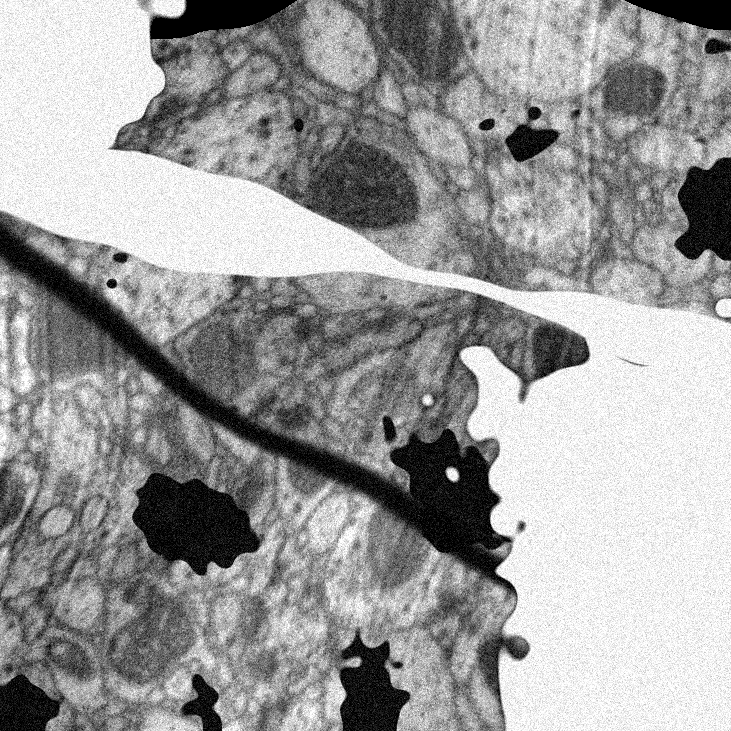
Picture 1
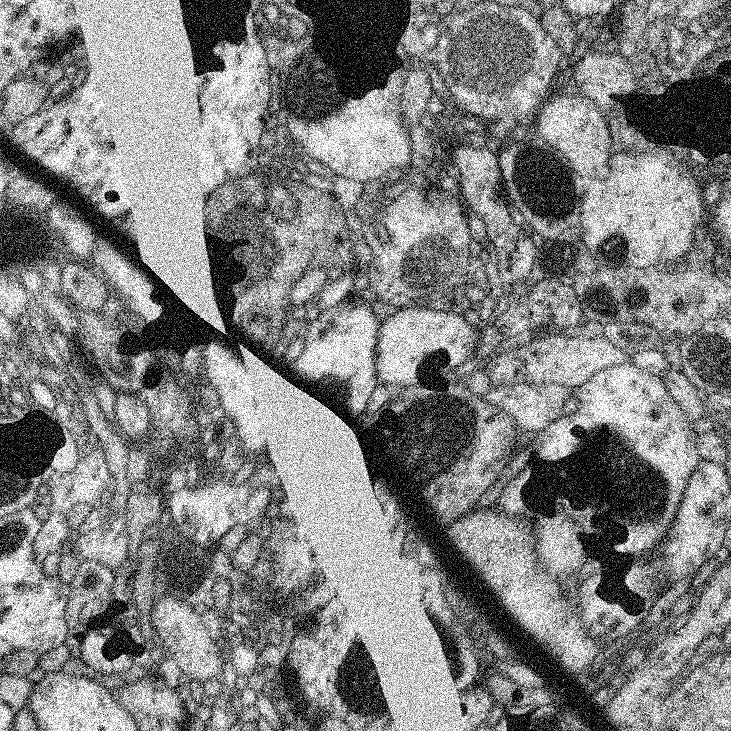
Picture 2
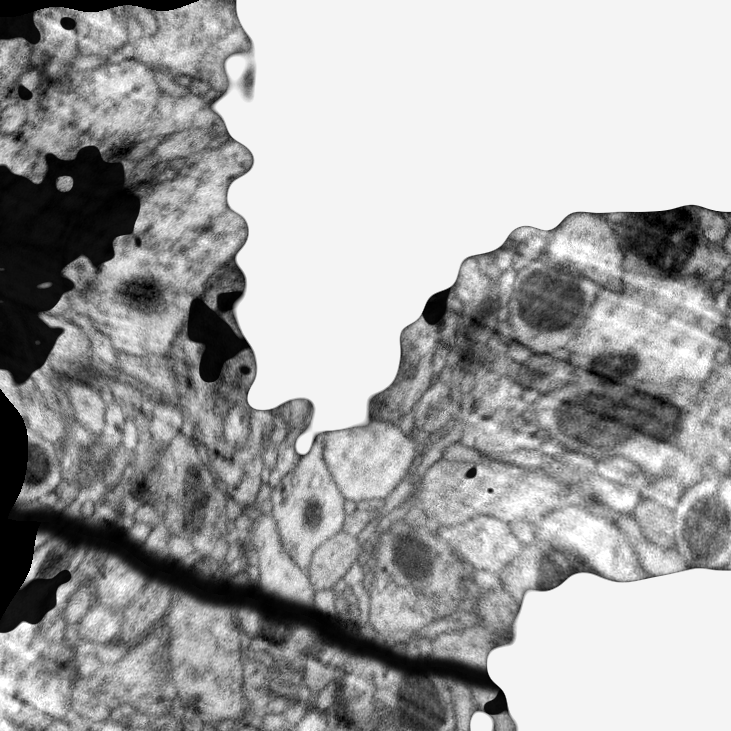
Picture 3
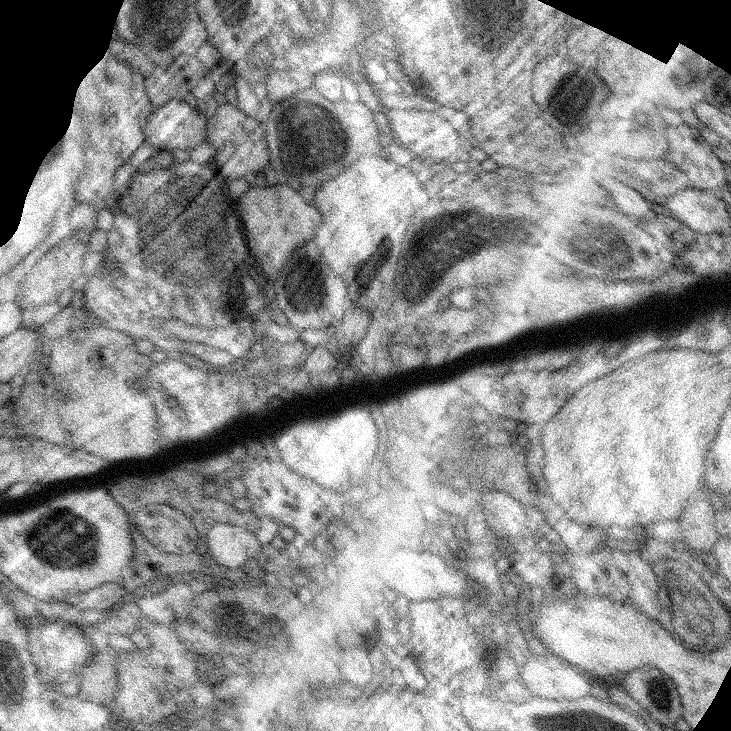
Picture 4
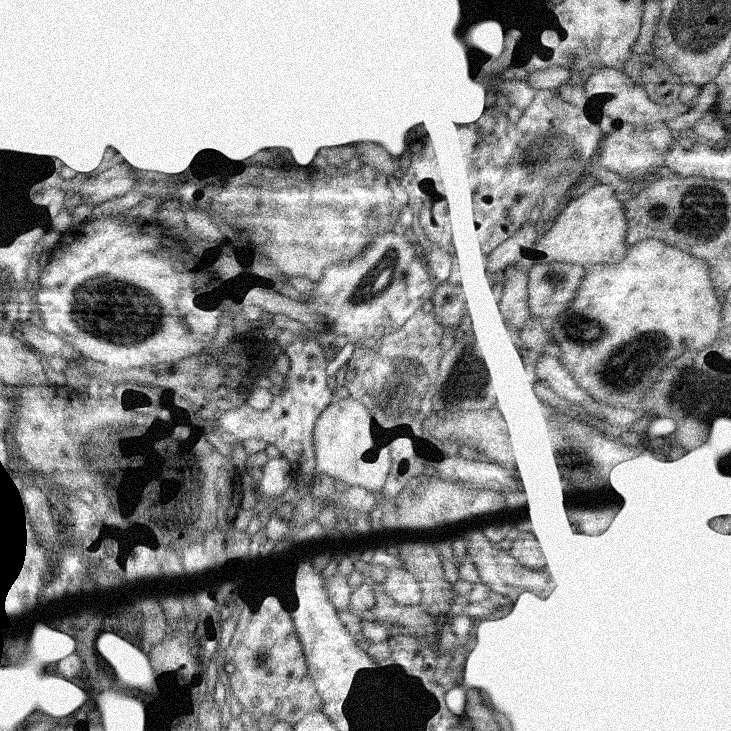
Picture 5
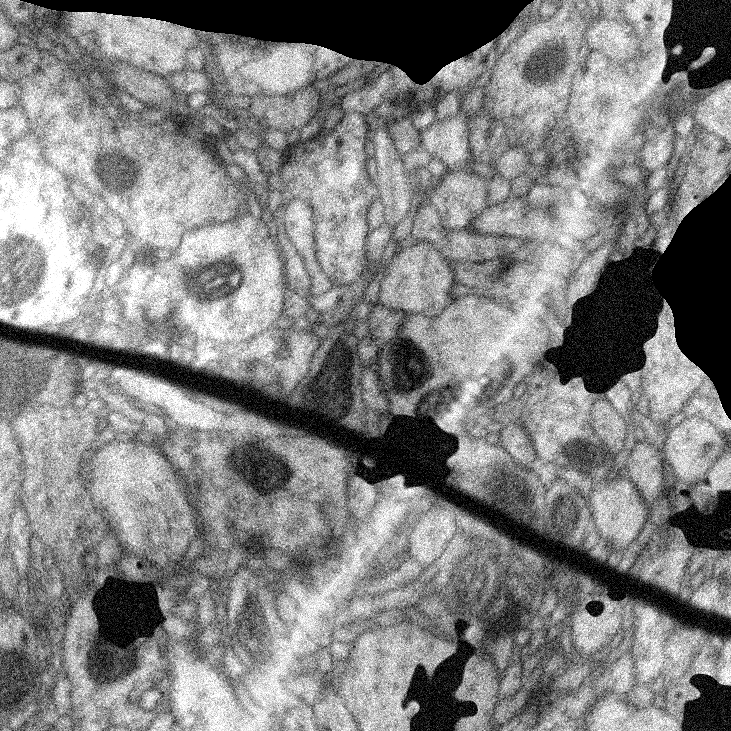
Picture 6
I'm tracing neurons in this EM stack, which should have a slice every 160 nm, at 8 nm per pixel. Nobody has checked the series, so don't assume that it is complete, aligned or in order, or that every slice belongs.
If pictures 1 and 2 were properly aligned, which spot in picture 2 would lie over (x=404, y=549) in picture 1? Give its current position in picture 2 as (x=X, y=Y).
(x=442, y=433)

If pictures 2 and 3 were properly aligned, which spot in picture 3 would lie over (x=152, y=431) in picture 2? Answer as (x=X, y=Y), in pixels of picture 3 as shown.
(x=178, y=540)

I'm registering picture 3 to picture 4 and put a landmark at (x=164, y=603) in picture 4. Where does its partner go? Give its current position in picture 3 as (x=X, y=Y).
(x=163, y=411)

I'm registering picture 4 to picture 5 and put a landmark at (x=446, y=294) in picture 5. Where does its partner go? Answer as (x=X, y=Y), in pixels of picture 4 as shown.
(x=250, y=366)

